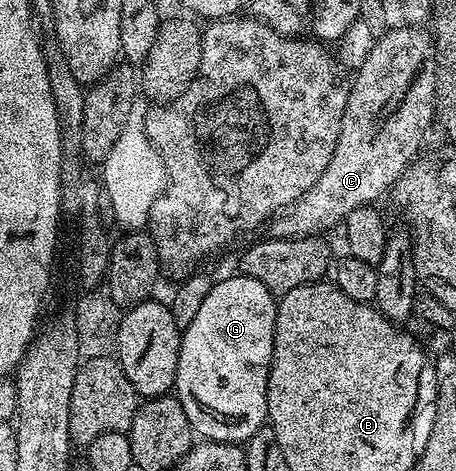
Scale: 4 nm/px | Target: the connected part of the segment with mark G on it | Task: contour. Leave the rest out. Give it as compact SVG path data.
M234 273L231 279L219 278L208 297L204 297L204 305L200 305L196 317L192 317L192 325L181 332L178 372L173 386L195 436L215 439L218 443L242 445L267 422L266 386L270 376L277 312L276 299L270 290L260 281L241 273Z

